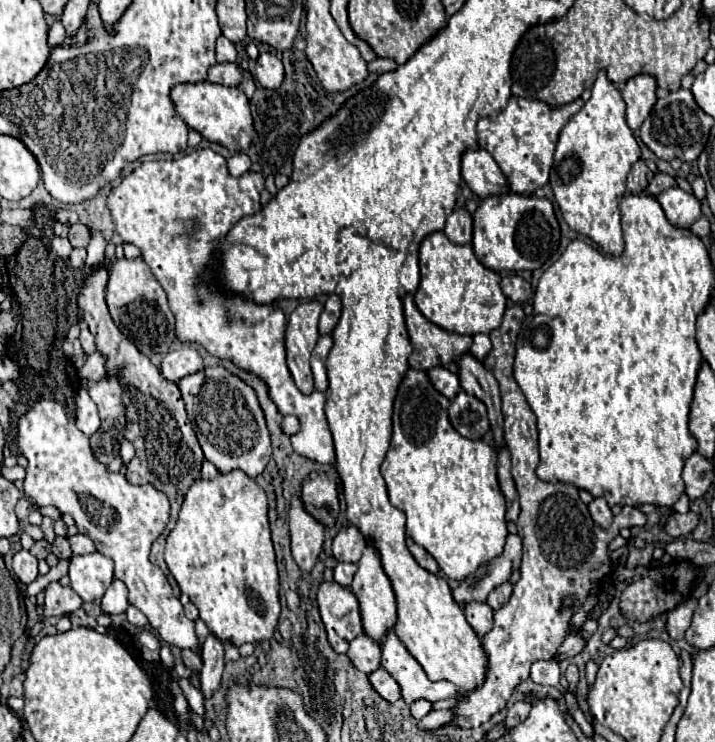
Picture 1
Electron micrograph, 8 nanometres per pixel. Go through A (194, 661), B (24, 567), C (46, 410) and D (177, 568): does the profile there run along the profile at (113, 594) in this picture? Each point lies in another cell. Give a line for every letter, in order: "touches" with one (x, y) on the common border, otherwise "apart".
A: apart
B: apart
C: touches (126, 587)
D: apart

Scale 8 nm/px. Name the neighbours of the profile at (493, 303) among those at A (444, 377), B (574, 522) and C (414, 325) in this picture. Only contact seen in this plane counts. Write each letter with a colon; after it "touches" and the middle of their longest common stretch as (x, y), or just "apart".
A: apart
B: touches (501, 323)
C: touches (434, 323)

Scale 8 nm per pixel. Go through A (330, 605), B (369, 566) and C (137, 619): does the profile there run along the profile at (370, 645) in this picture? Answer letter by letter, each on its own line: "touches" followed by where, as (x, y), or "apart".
A: touches (352, 640)
B: touches (372, 638)
C: apart

